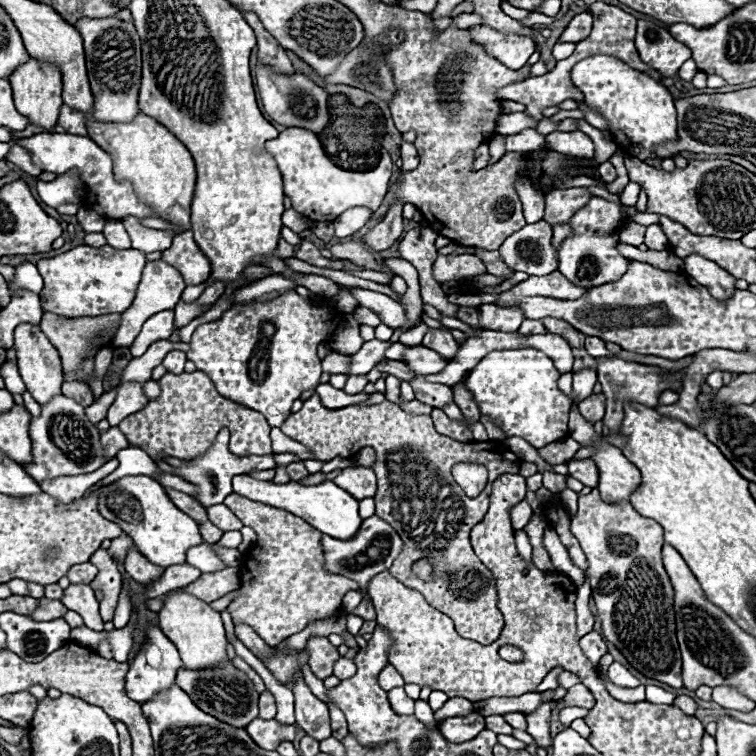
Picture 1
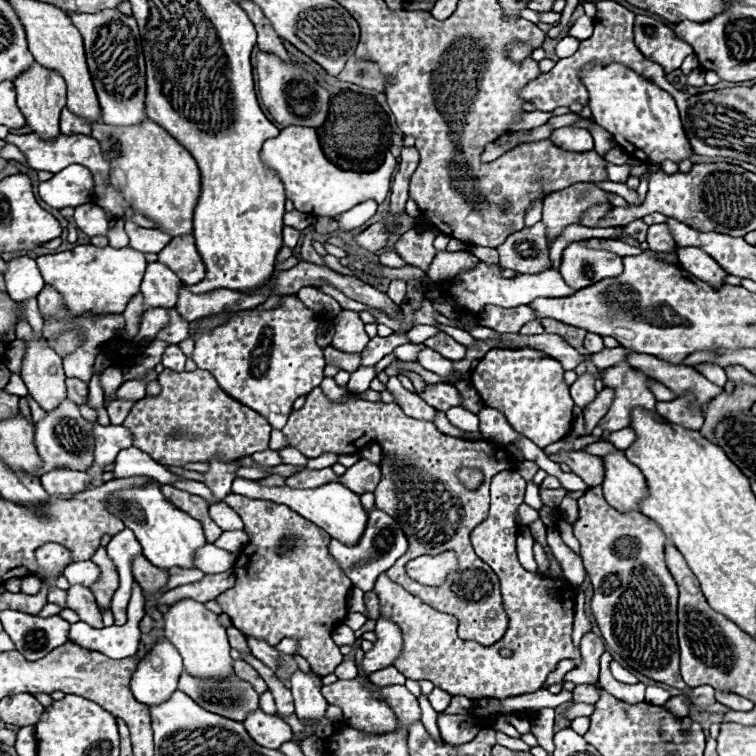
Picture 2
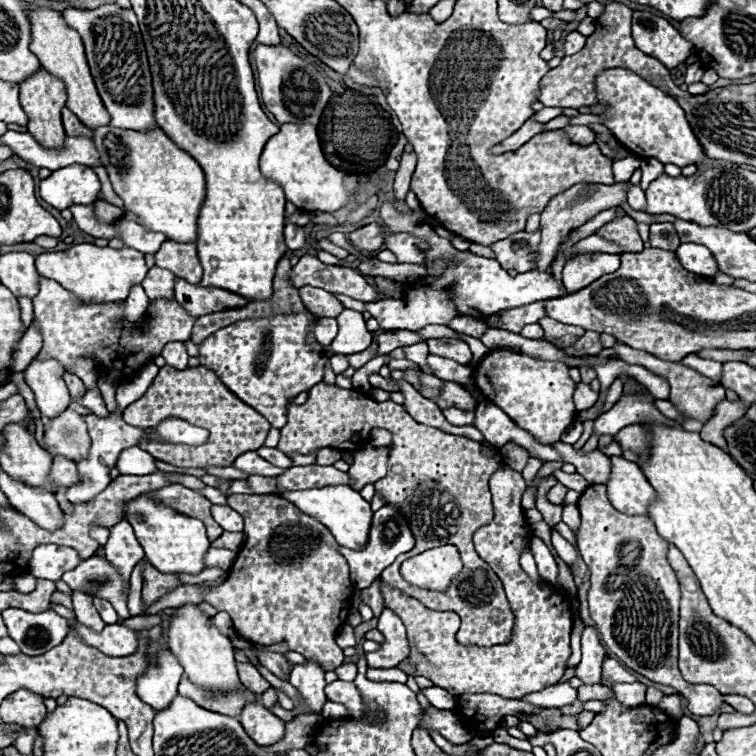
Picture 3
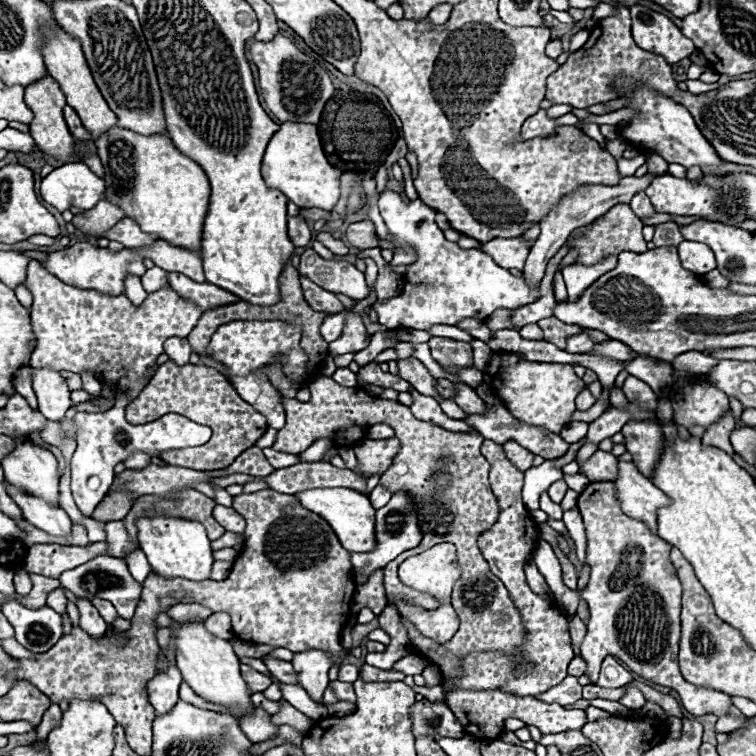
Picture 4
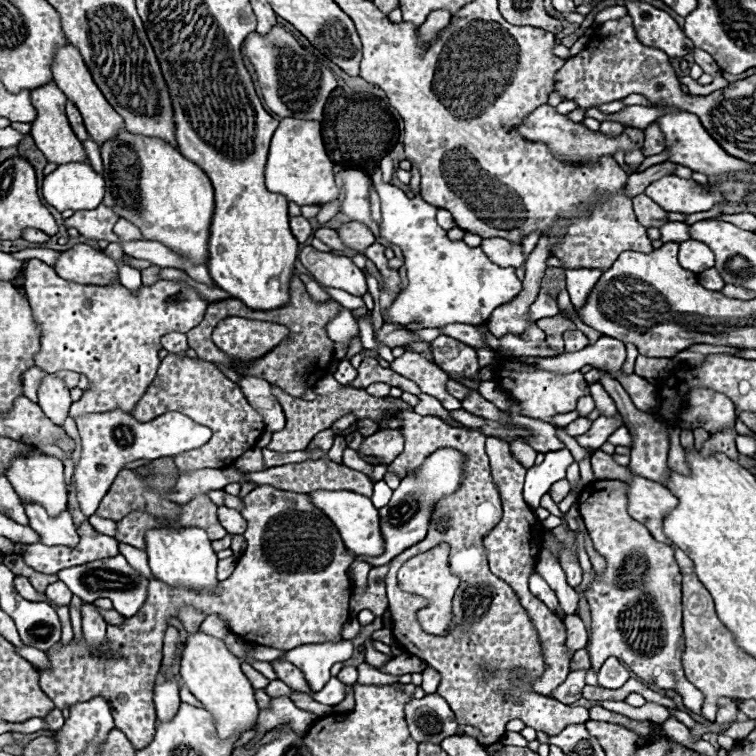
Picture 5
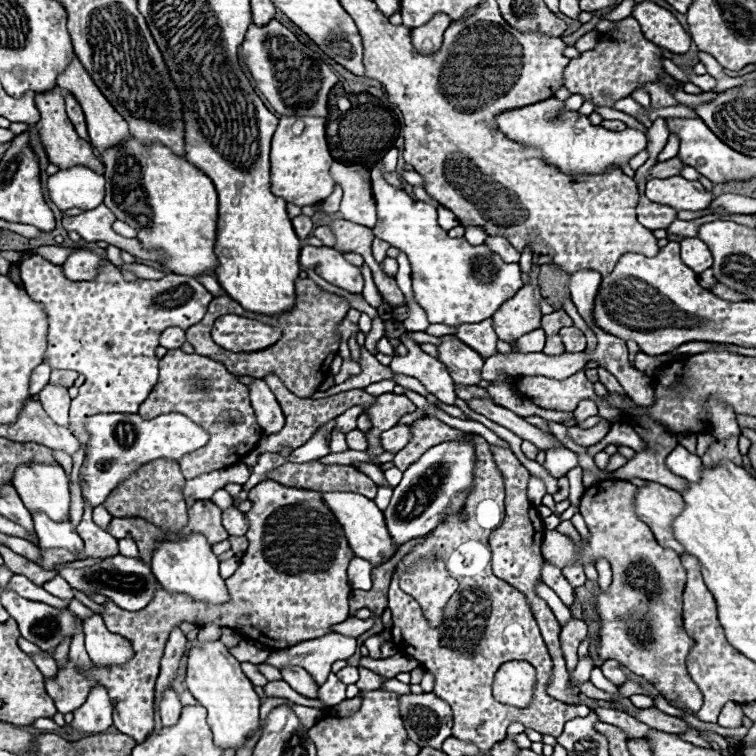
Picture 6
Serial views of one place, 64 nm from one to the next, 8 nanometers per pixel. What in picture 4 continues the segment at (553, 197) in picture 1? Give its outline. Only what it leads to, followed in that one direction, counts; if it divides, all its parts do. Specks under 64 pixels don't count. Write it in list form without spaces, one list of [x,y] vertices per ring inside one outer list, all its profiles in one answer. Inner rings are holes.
[[[646,174],[642,178],[636,178],[636,176],[628,176],[628,178],[622,178],[620,184],[616,186],[580,186],[576,188],[574,194],[568,194],[560,200],[560,204],[556,204],[552,208],[552,212],[548,212],[548,216],[544,216],[544,220],[540,220],[540,236],[538,240],[534,242],[534,246],[530,248],[530,254],[528,254],[528,260],[526,260],[526,270],[524,270],[524,276],[526,276],[526,282],[528,286],[538,286],[540,280],[544,278],[544,270],[546,270],[546,264],[548,260],[560,250],[560,246],[568,240],[570,232],[574,228],[580,228],[580,226],[586,226],[590,224],[592,220],[600,218],[604,212],[608,212],[608,208],[620,204],[620,202],[630,202],[630,198],[648,188],[648,184],[652,182],[652,178]]]

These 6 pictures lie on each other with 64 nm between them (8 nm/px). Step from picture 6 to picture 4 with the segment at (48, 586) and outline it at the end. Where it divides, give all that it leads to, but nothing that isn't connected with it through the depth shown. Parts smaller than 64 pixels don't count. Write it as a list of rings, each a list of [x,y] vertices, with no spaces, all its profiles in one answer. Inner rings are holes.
[[[56,588],[54,592],[48,594],[48,606],[52,610],[56,610],[58,614],[64,614],[66,612],[66,596],[64,596],[62,588]]]

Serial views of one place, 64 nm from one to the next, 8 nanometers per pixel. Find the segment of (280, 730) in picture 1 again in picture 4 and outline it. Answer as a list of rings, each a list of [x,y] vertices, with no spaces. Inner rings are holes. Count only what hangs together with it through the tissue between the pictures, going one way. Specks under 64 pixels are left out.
[[[254,708],[252,712],[248,712],[248,716],[240,720],[240,728],[250,738],[250,742],[266,742],[278,732],[278,726],[272,724],[270,714],[262,708]]]

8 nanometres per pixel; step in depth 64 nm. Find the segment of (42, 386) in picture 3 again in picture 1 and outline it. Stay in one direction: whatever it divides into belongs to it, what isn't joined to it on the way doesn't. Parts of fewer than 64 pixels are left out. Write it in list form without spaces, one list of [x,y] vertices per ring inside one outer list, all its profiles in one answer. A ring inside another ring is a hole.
[[[22,322],[16,326],[14,330],[14,348],[16,348],[16,358],[18,358],[18,368],[20,368],[20,376],[26,384],[26,390],[34,396],[34,400],[38,404],[46,404],[52,396],[60,394],[62,388],[62,364],[60,364],[60,356],[58,350],[50,344],[50,340],[42,334],[40,326],[36,324],[28,324]]]

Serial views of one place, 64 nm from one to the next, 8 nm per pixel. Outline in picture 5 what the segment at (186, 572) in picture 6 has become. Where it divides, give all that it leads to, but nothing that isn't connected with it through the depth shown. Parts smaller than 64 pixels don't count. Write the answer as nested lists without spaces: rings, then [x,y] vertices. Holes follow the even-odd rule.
[[[196,526],[152,528],[146,532],[146,552],[148,552],[152,576],[170,586],[180,586],[190,590],[210,590],[218,584],[216,580],[218,558],[202,528],[196,528]]]

